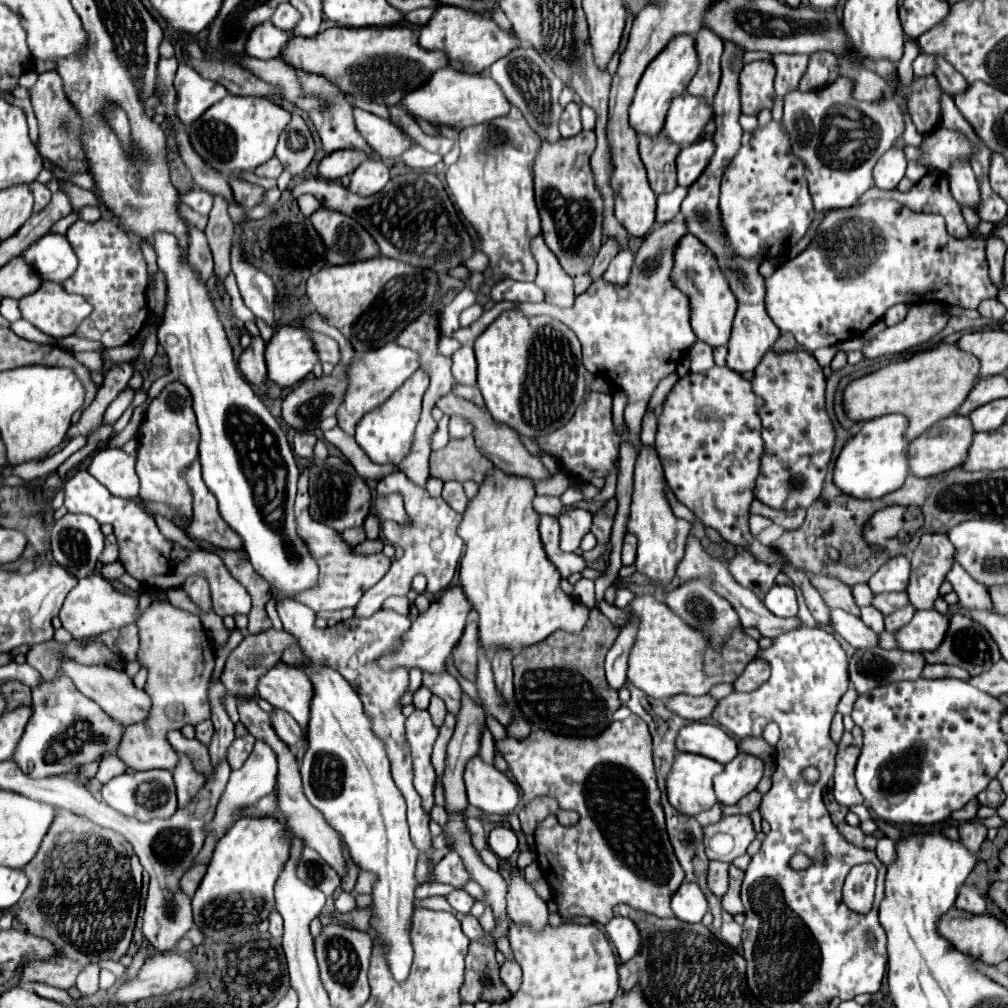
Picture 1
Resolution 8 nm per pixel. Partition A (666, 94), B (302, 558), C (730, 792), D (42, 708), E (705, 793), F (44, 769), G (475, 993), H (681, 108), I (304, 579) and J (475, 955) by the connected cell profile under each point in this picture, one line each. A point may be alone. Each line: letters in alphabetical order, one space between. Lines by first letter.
A
B I
C
D F
E
G J
H

